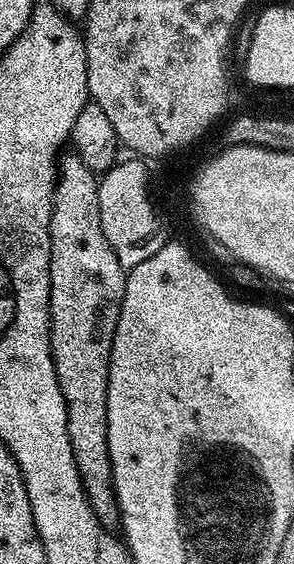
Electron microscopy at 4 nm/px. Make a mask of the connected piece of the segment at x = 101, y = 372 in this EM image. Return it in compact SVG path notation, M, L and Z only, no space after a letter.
M69 153L58 160L55 177L55 199L51 202L49 221L49 313L51 314L51 356L57 373L59 388L67 402L67 432L73 449L74 463L78 467L83 490L102 528L115 528L119 523L119 504L115 501L112 485L112 463L107 444L107 386L113 337L117 333L117 321L121 317L121 305L125 297L127 271L117 261L113 245L105 241L101 229L99 208L99 179L96 172L83 163L76 153Z

